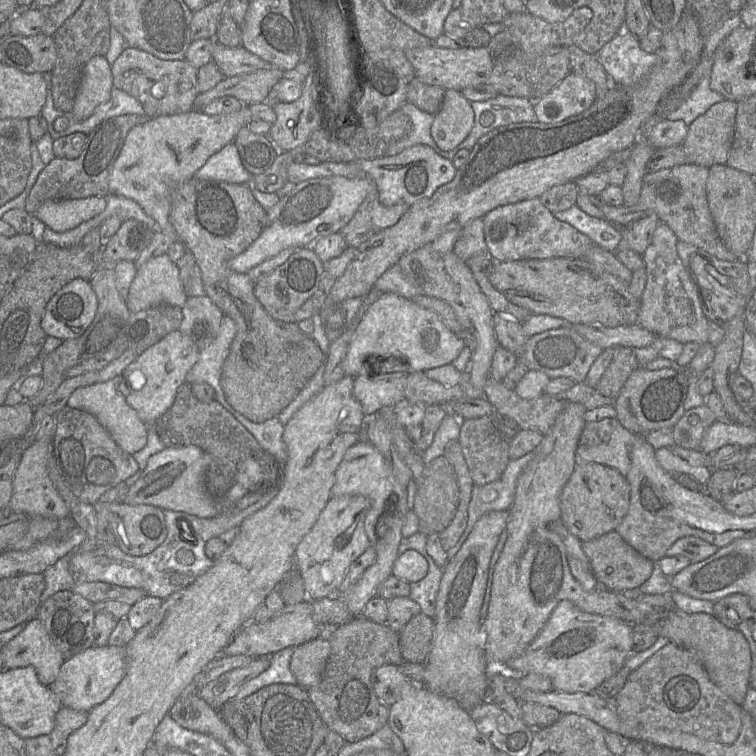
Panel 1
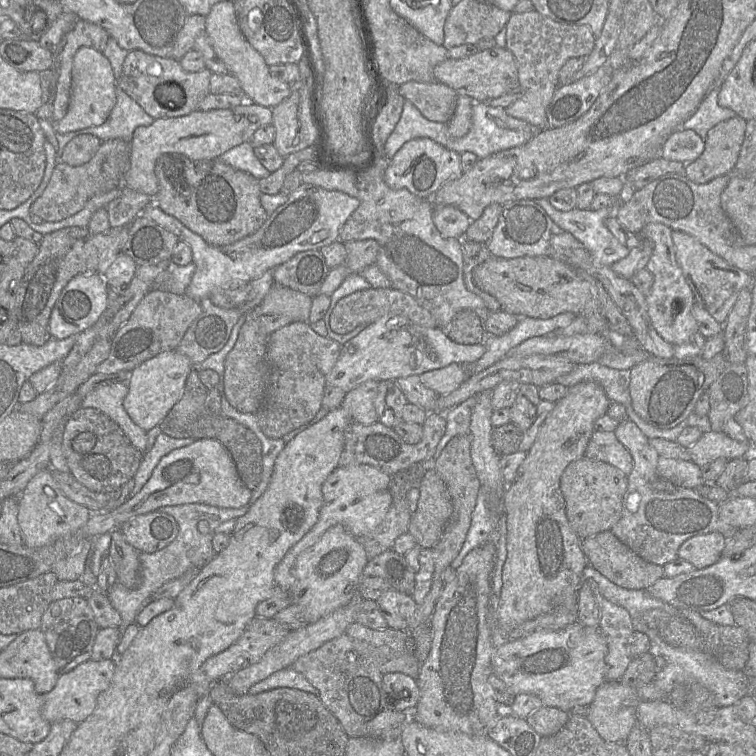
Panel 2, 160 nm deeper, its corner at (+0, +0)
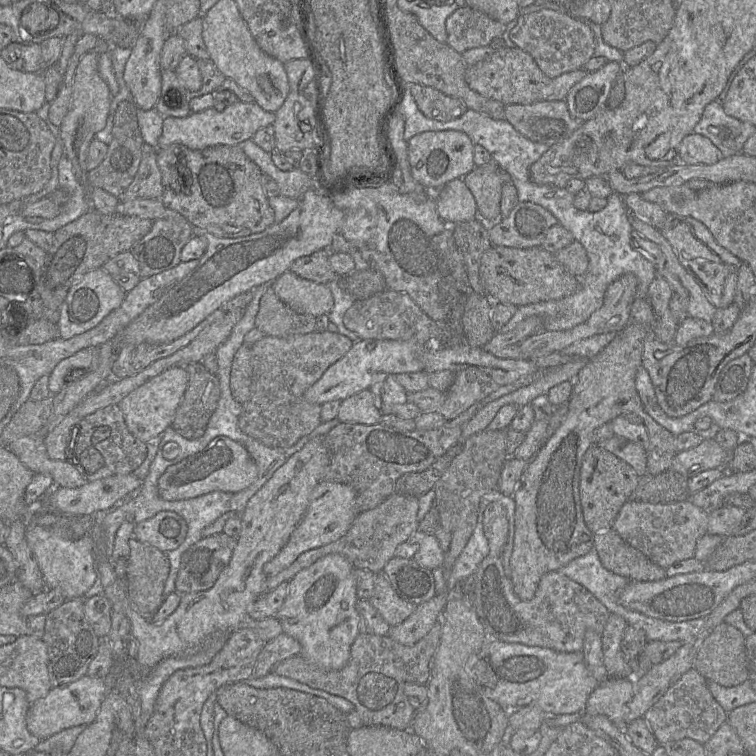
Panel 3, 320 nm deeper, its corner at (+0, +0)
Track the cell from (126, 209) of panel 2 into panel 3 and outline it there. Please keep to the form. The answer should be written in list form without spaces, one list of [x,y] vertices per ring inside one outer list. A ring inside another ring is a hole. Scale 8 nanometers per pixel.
[[[143,143],[142,157],[138,171],[125,192],[118,196],[120,203],[134,199],[161,199],[163,185],[161,172],[157,164],[156,149]]]

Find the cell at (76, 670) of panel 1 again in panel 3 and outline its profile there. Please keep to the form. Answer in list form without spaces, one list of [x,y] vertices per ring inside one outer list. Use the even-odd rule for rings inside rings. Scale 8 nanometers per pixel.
[[[88,675],[66,686],[53,687],[48,695],[32,703],[26,715],[28,731],[40,740],[47,739],[65,729],[91,724],[109,691],[107,679]]]

